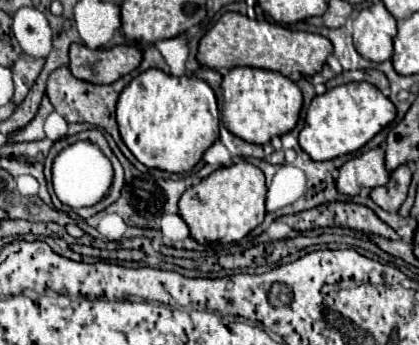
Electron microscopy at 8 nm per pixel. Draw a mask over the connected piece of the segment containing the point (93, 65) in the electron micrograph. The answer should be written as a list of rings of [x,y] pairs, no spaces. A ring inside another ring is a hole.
[[[71,45],[69,69],[77,79],[109,85],[139,67],[143,51],[137,45],[115,45],[111,49],[89,49],[85,45]]]

